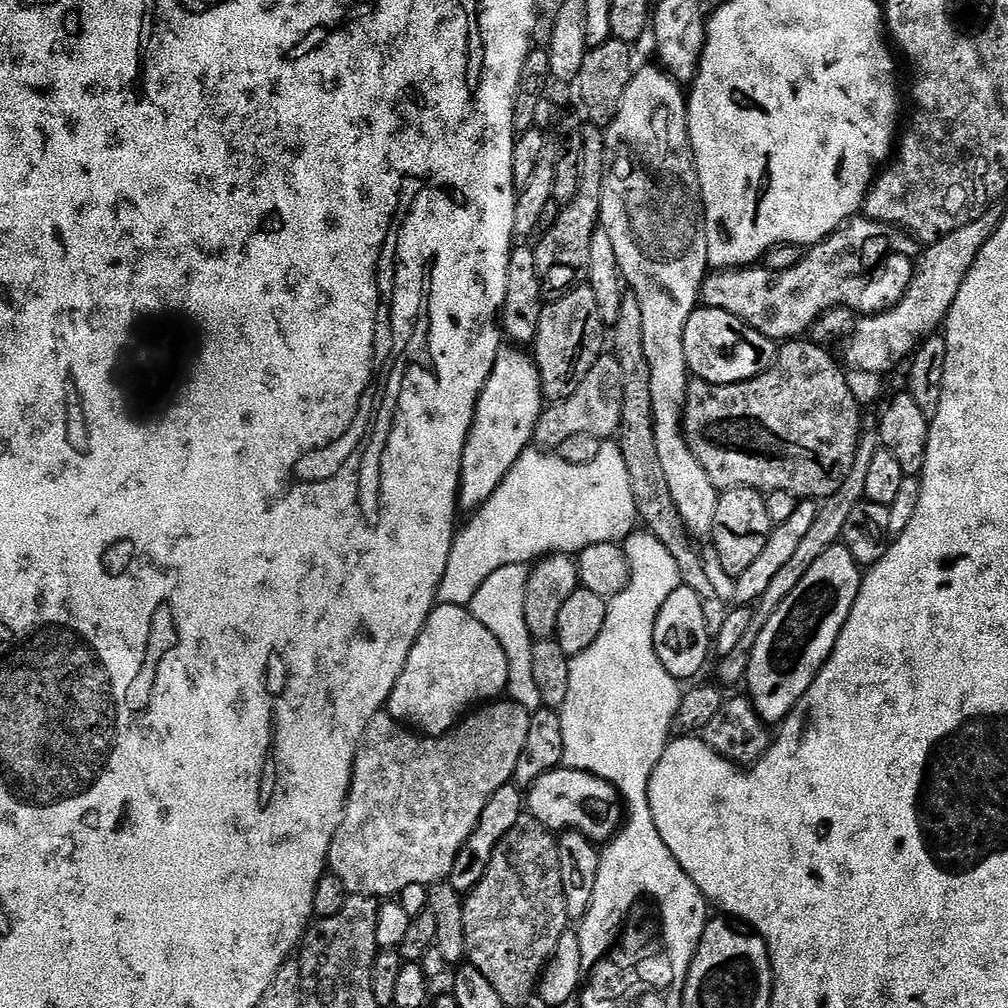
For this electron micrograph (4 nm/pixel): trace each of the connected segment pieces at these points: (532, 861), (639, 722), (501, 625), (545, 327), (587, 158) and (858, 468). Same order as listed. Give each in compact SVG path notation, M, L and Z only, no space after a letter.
M531 814L520 816L514 830L500 839L486 874L463 902L467 963L489 979L505 1005L533 995L558 938L570 928L557 837Z
M650 531L633 532L622 547L632 566L628 585L608 600L606 626L594 646L568 661L570 690L566 690L566 702L559 709L564 764L592 772L616 786L626 801L626 819L614 837L616 848L620 848L616 860L624 860L620 864L624 880L648 884L664 900L668 936L672 936L672 944L680 940L680 948L688 948L692 936L702 938L710 919L710 904L670 854L656 829L648 801L648 779L669 746L682 695L681 681L668 673L656 653L656 619L666 606L666 598L681 587L682 581L674 554Z
M527 564L502 566L502 570L494 570L486 582L474 594L470 611L488 630L498 638L500 645L506 650L508 658L507 699L522 706L526 711L534 713L545 707L542 690L538 690L538 678L534 678L534 637L526 622L526 590L528 589Z
M591 286L576 288L556 301L545 303L542 318L538 322L538 334L534 341L534 359L540 367L540 381L544 387L544 395L555 402L570 398L578 386L590 374L596 359L602 354L600 348L604 340L600 335L606 331L604 319L600 317L598 294L594 294Z
M596 132L583 133L584 138L584 181L580 187L580 192L576 197L580 204L576 208L563 209L562 214L556 220L556 228L552 228L544 236L544 241L540 245L535 245L536 265L540 273L548 272L551 264L556 264L560 260L560 252L568 260L580 260L586 262L590 258L590 248L592 246L592 236L597 229L593 228L592 220L600 224L600 211L596 209L596 180L604 180L606 172L606 140L603 135Z
M868 442L861 443L860 448L856 452L856 461L850 470L850 474L845 480L839 481L838 487L834 493L834 498L828 505L821 507L816 513L814 526L810 526L809 533L806 538L802 538L798 551L790 558L790 562L786 562L786 566L782 566L782 571L777 577L770 582L770 586L766 589L766 594L762 594L762 598L755 601L754 615L750 630L746 630L745 637L738 646L734 646L734 650L726 656L720 656L720 680L721 685L736 684L745 679L748 675L748 663L752 657L752 651L756 645L756 639L760 632L766 626L768 619L778 610L778 606L786 598L790 598L790 593L794 591L794 586L798 586L798 582L802 582L802 578L806 578L806 570L810 570L810 566L814 566L814 562L818 562L818 558L822 558L822 554L826 554L826 550L830 550L834 545L841 543L844 535L844 527L850 518L850 513L854 511L854 506L858 506L860 501L866 496L866 482L870 474L870 466L872 459L878 454L878 448Z

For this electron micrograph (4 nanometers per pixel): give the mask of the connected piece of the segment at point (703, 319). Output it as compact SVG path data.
M697 306L690 314L690 322L686 322L684 345L689 373L693 377L701 376L715 386L740 384L754 378L772 367L778 355L777 341L771 337L726 310L703 306Z

